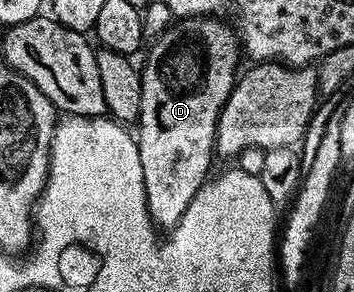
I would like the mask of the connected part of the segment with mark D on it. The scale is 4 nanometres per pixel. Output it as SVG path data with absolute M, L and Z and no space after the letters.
M222 17L179 18L153 40L145 52L146 64L141 64L142 111L136 120L136 138L140 153L140 169L144 169L146 207L155 228L173 229L184 217L192 197L211 174L210 162L216 159L214 142L218 128L218 114L224 109L239 74L240 38L237 30Z

